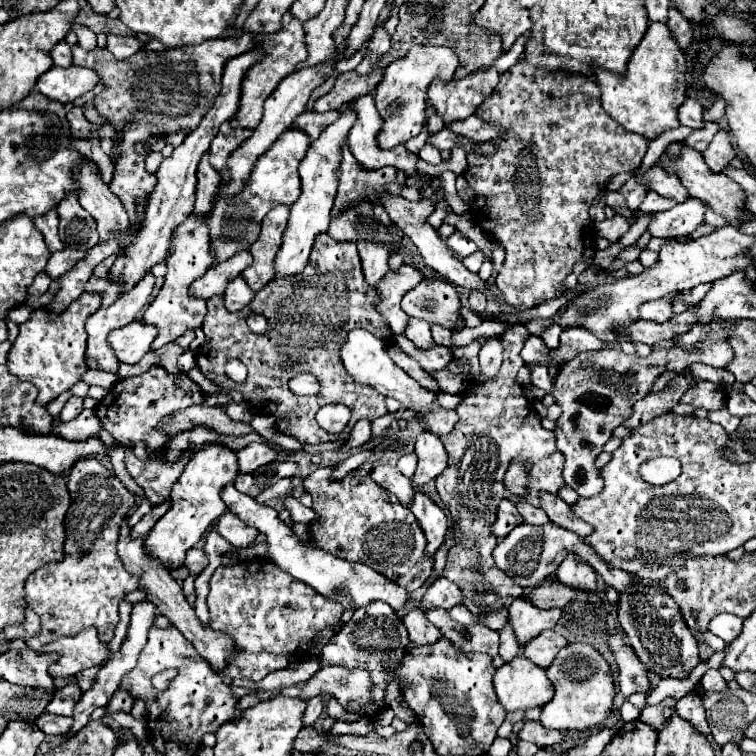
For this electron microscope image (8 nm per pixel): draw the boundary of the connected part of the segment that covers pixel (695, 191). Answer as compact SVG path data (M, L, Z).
M680 144L680 154L678 154L678 158L672 158L668 152L664 152L664 154L660 156L658 164L660 164L662 170L666 170L666 172L670 172L670 174L676 174L676 176L680 178L682 186L688 190L690 196L704 200L706 204L710 204L710 208L712 208L716 214L724 216L730 224L738 226L738 216L740 216L740 212L744 210L744 194L742 194L740 186L734 184L734 182L732 182L728 176L724 176L724 174L710 172L710 170L706 168L706 162L704 162L704 158L702 158L700 152L694 152L694 148L686 148L686 144Z

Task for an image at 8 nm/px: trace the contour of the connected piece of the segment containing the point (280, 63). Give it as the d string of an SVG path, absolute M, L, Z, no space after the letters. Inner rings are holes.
M288 12L286 16L282 16L282 28L270 36L264 36L266 40L262 42L266 58L262 58L260 62L256 62L244 76L242 80L242 100L240 100L240 108L236 112L236 124L242 128L254 128L254 124L260 122L262 118L262 104L264 100L274 92L274 88L278 86L278 82L292 74L296 70L296 66L300 62L306 60L308 56L308 48L306 48L306 32L302 30L302 20L298 20L296 16L292 16L292 12Z

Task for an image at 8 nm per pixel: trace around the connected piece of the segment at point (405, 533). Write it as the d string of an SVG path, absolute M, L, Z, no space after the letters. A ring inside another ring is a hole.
M316 468L304 478L304 488L312 494L316 518L310 524L310 536L320 548L336 558L360 562L384 574L408 592L418 590L432 574L434 558L426 556L426 536L416 516L404 504L392 504L388 492L368 476L356 476L354 470L342 480L332 480L330 468Z

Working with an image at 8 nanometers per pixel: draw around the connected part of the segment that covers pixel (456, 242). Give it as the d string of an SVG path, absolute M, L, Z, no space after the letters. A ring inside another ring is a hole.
M454 232L452 236L448 236L448 238L446 238L446 244L448 244L448 246L452 248L452 252L458 254L460 258L470 256L472 252L478 250L476 244L474 244L470 238L466 238L462 232Z

